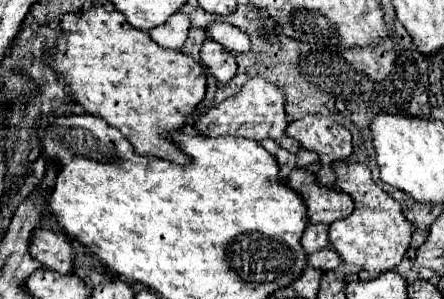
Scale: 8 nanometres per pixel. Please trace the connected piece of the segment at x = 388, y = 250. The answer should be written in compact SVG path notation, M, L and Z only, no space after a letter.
M339 160L335 162L335 172L337 172L335 186L339 186L343 192L347 192L355 200L355 210L351 216L331 224L329 242L337 250L343 262L361 266L357 280L373 280L379 274L393 270L403 260L405 252L411 246L413 224L405 220L399 202L393 200L387 192L383 192L373 182L371 170L365 164Z

